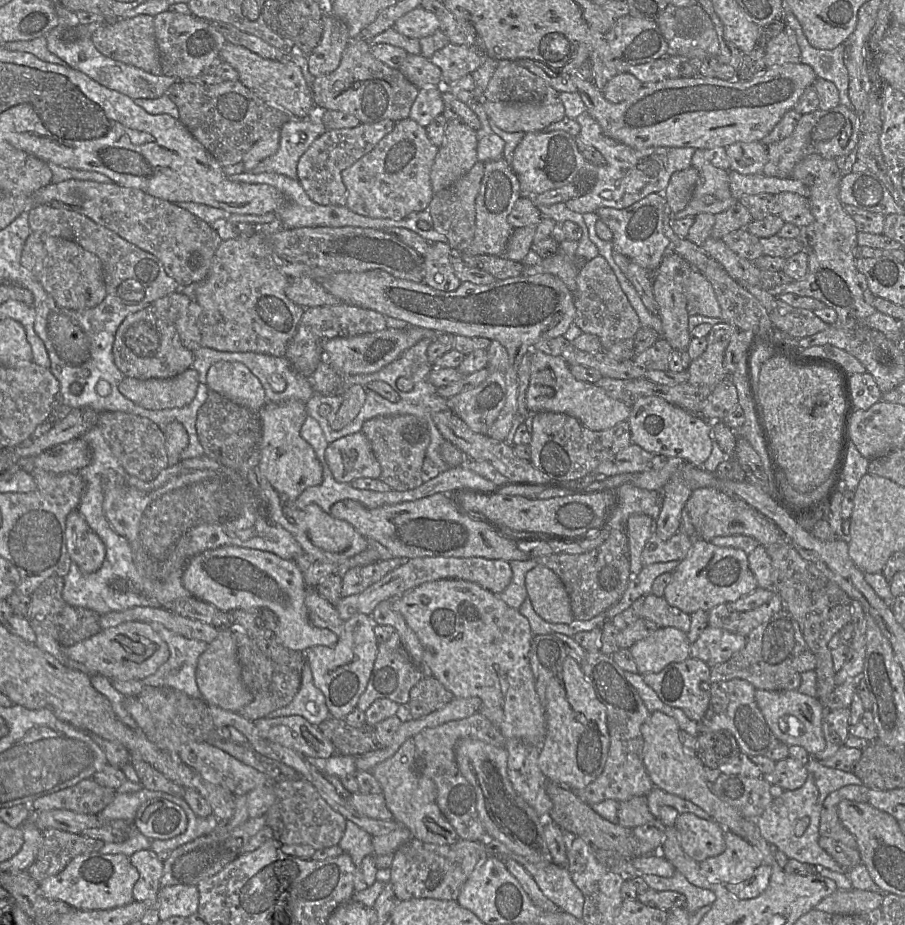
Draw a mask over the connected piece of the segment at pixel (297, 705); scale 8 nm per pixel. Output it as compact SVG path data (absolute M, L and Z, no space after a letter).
M307 662L301 672L300 688L293 700L288 705L270 712L265 717L275 718L291 715L302 716L316 727L330 716L325 696L316 687L311 668Z

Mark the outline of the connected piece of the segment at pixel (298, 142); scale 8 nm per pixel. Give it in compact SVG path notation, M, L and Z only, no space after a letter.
M291 117L280 128L278 150L249 172L253 174L277 173L297 179L297 165L300 157L325 131L323 123L314 123L308 117Z

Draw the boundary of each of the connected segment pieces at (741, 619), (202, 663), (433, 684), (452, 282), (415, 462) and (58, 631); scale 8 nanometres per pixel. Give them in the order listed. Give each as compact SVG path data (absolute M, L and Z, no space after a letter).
M774 591L766 603L749 611L736 611L729 608L728 603L719 604L708 612L708 623L709 626L747 637L754 628L781 609L783 609L783 601Z
M220 629L216 639L208 644L207 649L199 657L197 663L196 683L202 696L201 699L207 705L215 705L239 713L243 707L253 700L253 695L241 679L234 629Z
M426 674L411 688L407 705L413 719L420 719L443 708L452 699L454 695L439 680Z
M430 243L424 256L424 284L447 292L455 291L461 285L451 265L450 257L453 253L449 243Z
M414 415L375 417L363 424L362 432L381 466L380 480L395 491L412 490L424 483L422 466L431 441L425 420Z
M51 576L35 590L31 595L28 620L32 627L41 627L63 647L68 647L97 634L101 630L101 616L93 610L67 604L62 597L64 582L63 577Z

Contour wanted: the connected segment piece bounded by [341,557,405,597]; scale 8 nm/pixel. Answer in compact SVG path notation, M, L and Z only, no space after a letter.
M394 557L349 569L342 576L342 597L361 593L372 584L381 580L389 572L401 566L404 561L402 558Z

